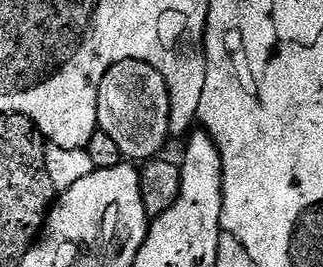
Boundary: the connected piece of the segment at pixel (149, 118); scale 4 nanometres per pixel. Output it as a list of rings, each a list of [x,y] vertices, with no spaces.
[[[119,59],[104,73],[98,94],[98,130],[108,133],[123,157],[130,161],[149,161],[163,154],[162,146],[170,135],[170,94],[164,77],[152,65],[135,59]]]

